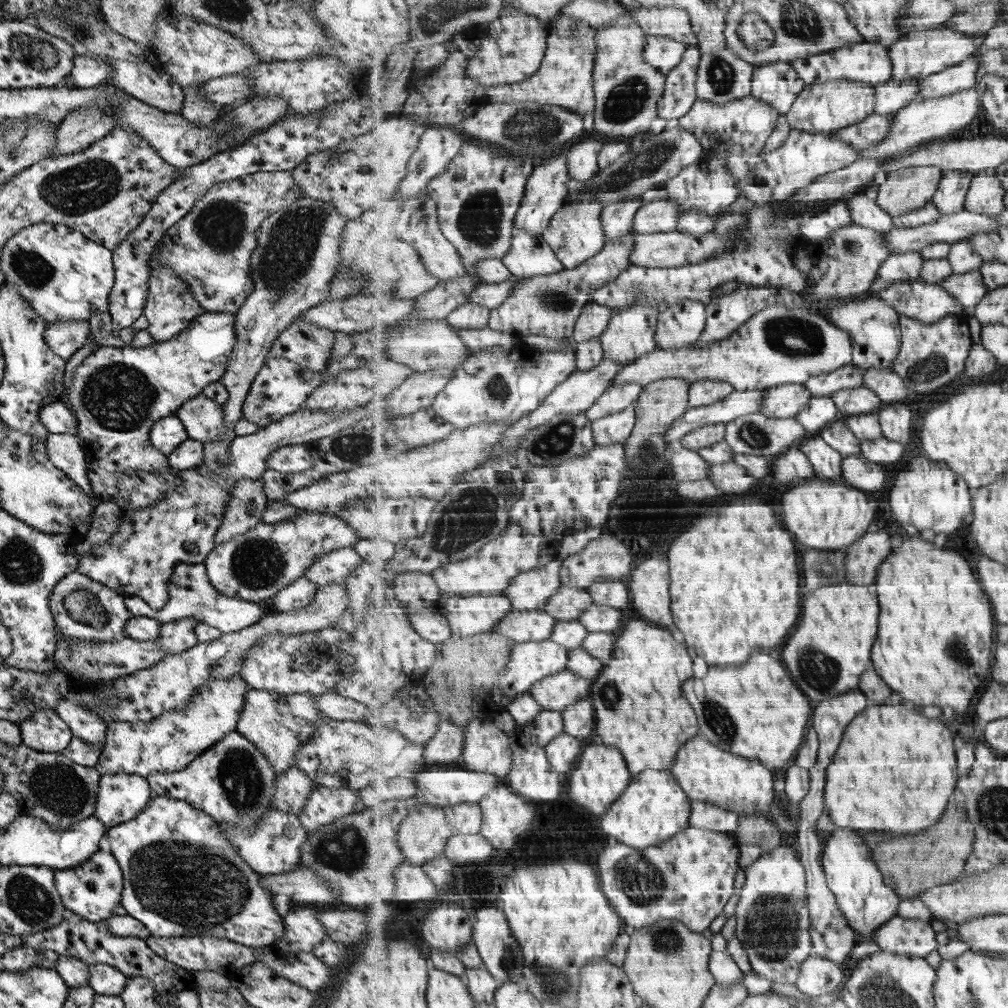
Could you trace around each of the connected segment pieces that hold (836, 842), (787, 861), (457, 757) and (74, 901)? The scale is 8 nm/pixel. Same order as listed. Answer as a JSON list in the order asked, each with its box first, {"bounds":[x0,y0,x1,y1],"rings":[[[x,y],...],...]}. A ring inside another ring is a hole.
[{"bounds":[822,827,903,940],"rings":[[[838,827],[838,829],[827,838],[822,859],[824,871],[828,877],[828,886],[832,889],[835,897],[837,897],[837,902],[840,904],[844,915],[849,919],[851,926],[856,930],[857,934],[859,934],[860,940],[872,938],[872,934],[875,931],[878,931],[885,923],[888,923],[893,917],[896,917],[900,904],[903,901],[901,896],[899,896],[893,888],[888,886],[882,870],[874,859],[874,852],[866,843],[866,838],[864,837],[866,833],[865,831],[858,831],[857,829]]]},{"bounds":[735,844,813,983],"rings":[[[778,844],[762,852],[744,871],[746,881],[735,909],[738,918],[736,936],[743,941],[755,971],[773,982],[796,983],[800,966],[813,950],[804,864],[793,848]]]},{"bounds":[425,718,465,766],"rings":[[[446,718],[440,720],[440,730],[434,738],[425,746],[425,760],[429,762],[429,766],[433,764],[457,764],[463,760],[465,754],[465,736],[464,727],[454,725],[452,721]]]},{"bounds":[54,848,122,921],"rings":[[[99,848],[80,865],[54,870],[54,885],[66,909],[90,921],[105,921],[114,915],[114,906],[120,902],[122,872],[110,852]]]}]

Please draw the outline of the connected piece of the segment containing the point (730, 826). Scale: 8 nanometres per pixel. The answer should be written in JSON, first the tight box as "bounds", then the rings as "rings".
{"bounds":[691,800,739,837],"rings":[[[692,800],[691,827],[729,833],[735,837],[739,821],[739,812],[702,800]]]}

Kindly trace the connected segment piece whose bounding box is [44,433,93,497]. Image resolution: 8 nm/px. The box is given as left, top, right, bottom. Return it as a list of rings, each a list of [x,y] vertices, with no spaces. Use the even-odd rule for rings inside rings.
[[[49,433],[44,447],[49,462],[64,472],[87,496],[93,497],[87,480],[85,449],[79,441],[78,436],[71,433]]]

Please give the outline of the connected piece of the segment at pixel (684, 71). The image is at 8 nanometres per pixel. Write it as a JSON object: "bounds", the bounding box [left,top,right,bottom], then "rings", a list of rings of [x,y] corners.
{"bounds":[659,46,701,124],"rings":[[[689,46],[682,63],[667,74],[665,92],[659,102],[659,117],[670,124],[683,118],[698,99],[696,84],[701,57],[699,47]]]}

